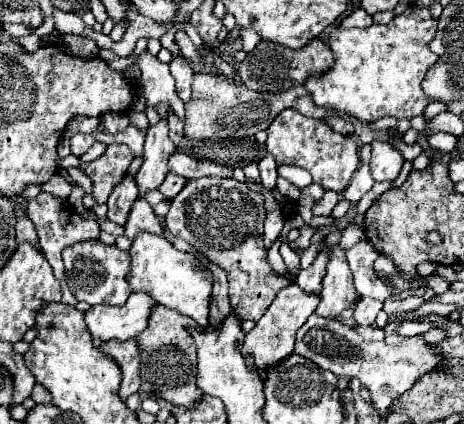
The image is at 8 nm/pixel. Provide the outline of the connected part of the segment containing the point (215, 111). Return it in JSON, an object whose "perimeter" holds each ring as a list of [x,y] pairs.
{"perimeter":[[[197,72],[193,80],[193,96],[185,104],[185,136],[189,140],[215,140],[221,148],[215,150],[215,164],[221,166],[239,166],[245,168],[251,162],[259,162],[265,156],[265,146],[257,144],[257,130],[265,130],[273,118],[285,110],[295,108],[297,112],[311,118],[325,118],[327,114],[335,114],[333,110],[315,108],[309,92],[303,86],[293,86],[287,92],[271,94],[271,92],[253,92],[247,86],[235,86],[233,80],[221,74],[205,74]]]}

